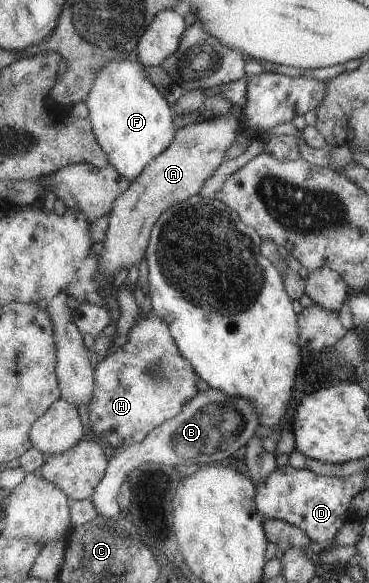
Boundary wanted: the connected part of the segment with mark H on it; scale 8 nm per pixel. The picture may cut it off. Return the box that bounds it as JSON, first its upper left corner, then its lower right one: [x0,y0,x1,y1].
[87,310,196,447]

